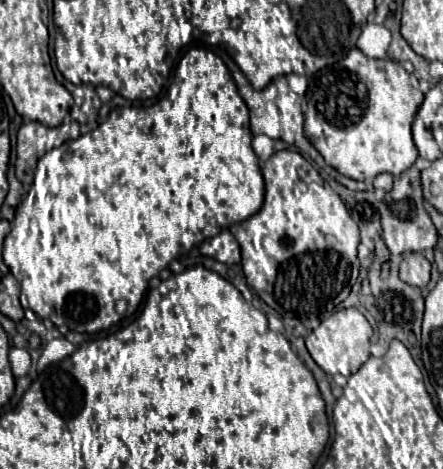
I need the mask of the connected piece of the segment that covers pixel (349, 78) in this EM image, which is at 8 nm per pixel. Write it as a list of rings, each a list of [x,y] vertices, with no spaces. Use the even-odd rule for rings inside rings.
[[[353,48],[341,62],[319,70],[309,78],[307,88],[307,114],[305,114],[305,136],[329,166],[339,170],[343,176],[353,180],[371,180],[379,174],[401,174],[409,170],[417,160],[417,148],[413,146],[413,122],[417,110],[425,98],[419,88],[419,80],[413,72],[407,72],[395,60],[373,60],[361,50]]]

